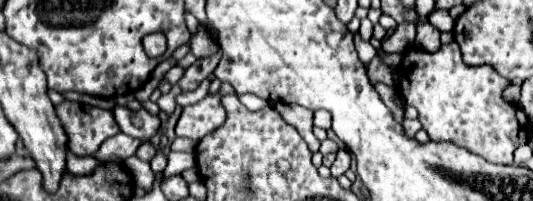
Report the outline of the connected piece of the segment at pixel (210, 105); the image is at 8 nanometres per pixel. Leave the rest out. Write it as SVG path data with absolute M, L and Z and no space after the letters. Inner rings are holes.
M222 82L220 94L206 96L202 102L184 108L176 124L176 136L200 142L206 134L220 128L220 124L224 122L224 108L220 104L220 96L233 93L235 93L234 88L227 82Z

